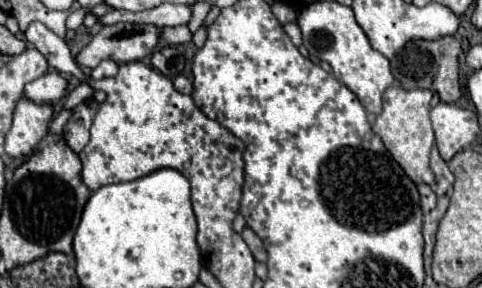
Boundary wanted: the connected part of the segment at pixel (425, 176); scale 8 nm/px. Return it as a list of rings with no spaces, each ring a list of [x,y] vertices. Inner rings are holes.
[[[391,85],[383,93],[383,111],[377,115],[373,123],[373,131],[383,139],[383,145],[387,151],[393,155],[393,159],[403,167],[407,177],[415,185],[435,183],[435,175],[429,169],[429,153],[435,141],[433,127],[429,121],[429,111],[431,111],[431,99],[433,93],[427,89],[415,89],[415,91],[405,91],[401,85]]]

